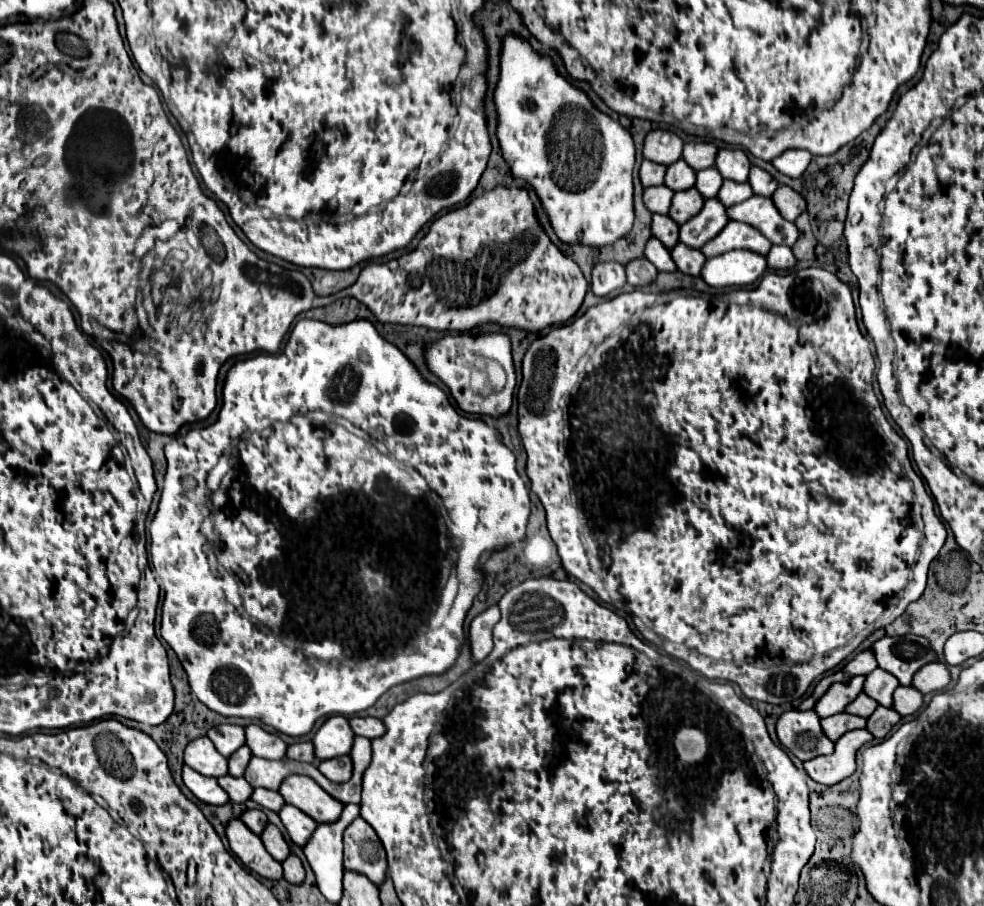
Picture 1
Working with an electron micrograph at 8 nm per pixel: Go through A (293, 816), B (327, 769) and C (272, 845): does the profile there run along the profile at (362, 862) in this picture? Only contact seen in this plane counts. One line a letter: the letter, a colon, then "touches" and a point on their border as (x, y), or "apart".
A: apart
B: apart
C: apart

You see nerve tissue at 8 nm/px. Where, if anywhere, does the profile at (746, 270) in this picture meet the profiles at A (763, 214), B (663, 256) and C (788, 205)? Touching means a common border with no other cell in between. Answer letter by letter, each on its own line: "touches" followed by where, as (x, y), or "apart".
A: apart
B: apart
C: apart

